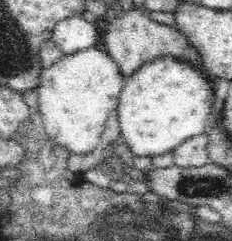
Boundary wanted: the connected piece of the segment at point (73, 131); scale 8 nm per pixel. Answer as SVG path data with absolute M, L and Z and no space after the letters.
M96 45L73 54L64 54L53 66L42 69L38 94L38 111L45 133L57 145L72 154L89 154L101 145L101 134L109 114L118 105L124 76L107 51Z

